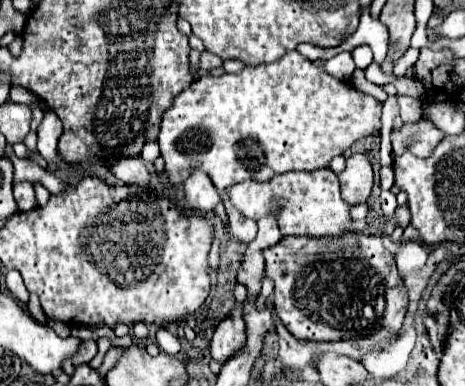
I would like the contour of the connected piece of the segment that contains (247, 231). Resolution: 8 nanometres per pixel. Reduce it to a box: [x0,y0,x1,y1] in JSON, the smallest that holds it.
[224,196,256,244]

